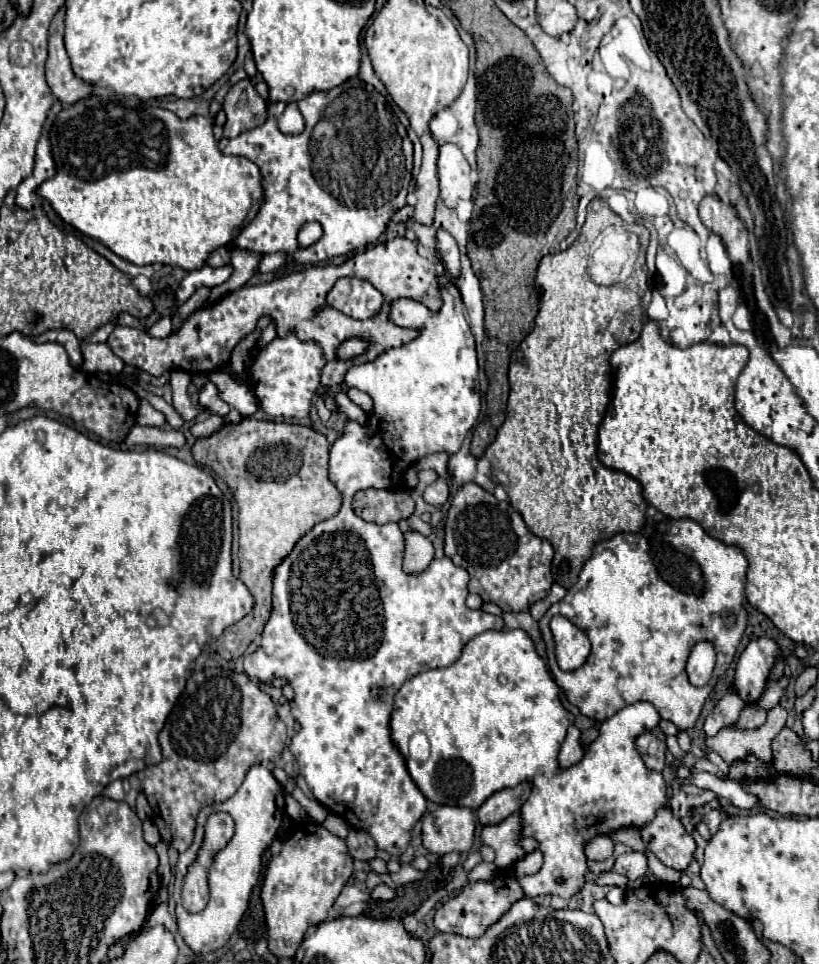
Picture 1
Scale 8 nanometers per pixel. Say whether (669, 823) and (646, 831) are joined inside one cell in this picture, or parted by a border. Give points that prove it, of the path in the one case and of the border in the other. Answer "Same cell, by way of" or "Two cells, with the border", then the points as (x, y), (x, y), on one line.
Same cell, by way of (654, 824)

